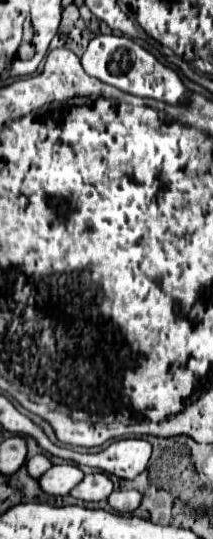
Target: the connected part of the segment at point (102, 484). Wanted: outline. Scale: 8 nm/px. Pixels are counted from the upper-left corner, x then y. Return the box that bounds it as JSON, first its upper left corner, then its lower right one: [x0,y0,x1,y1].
[70,472,114,502]

